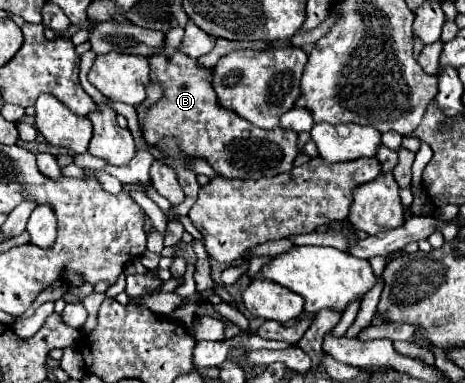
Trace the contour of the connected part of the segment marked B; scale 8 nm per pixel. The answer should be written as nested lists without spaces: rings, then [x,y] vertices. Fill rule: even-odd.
[[[171,27],[163,53],[149,59],[151,81],[159,83],[163,97],[151,107],[137,105],[137,117],[143,127],[143,137],[149,145],[159,145],[163,139],[175,139],[179,151],[205,159],[217,175],[227,179],[259,179],[287,173],[299,155],[297,133],[289,129],[259,129],[239,117],[235,111],[219,105],[213,89],[213,69],[201,67],[197,59],[179,51],[183,29]]]

